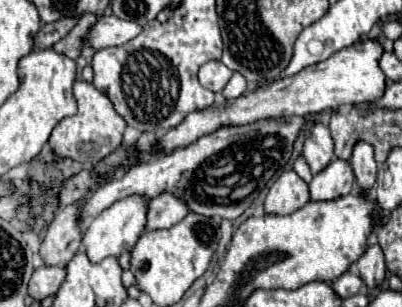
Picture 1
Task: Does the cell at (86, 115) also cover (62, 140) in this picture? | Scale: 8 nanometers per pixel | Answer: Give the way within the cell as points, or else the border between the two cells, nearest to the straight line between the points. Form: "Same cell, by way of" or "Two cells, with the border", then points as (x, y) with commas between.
Same cell, by way of (75, 122), (66, 142)

